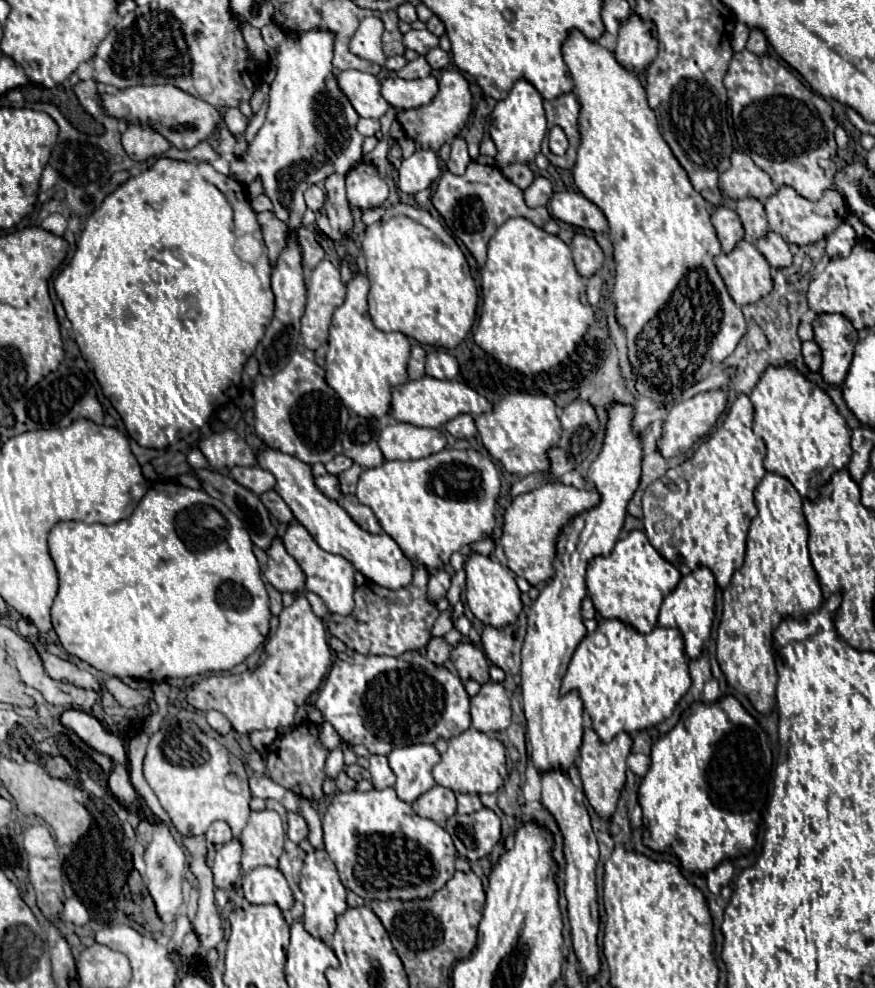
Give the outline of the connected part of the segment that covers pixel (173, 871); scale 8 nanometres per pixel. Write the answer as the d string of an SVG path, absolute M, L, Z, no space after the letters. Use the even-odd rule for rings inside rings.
M158 824L154 828L154 838L146 848L144 854L146 860L146 882L148 882L148 890L156 902L156 910L164 920L170 920L176 916L184 896L182 896L182 880L184 880L184 866L186 866L186 854L182 850L182 846L176 842L176 838L172 836L172 832L166 828L166 824Z

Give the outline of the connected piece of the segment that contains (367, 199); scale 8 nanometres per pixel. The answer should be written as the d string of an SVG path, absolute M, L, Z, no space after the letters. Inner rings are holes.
M358 162L352 174L346 174L346 194L350 206L368 210L388 200L388 184L372 164Z

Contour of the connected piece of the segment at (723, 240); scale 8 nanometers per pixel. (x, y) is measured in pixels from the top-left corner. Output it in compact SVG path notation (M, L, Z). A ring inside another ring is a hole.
M718 206L712 214L712 224L716 228L718 240L722 244L722 252L730 252L736 242L744 236L744 228L740 224L740 218L736 216L734 210L726 206Z

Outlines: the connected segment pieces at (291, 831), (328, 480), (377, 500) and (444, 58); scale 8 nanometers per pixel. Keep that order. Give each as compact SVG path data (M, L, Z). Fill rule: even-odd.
M288 812L288 838L298 844L306 836L308 836L306 820L296 812Z
M326 474L326 476L316 476L316 486L320 488L320 492L324 492L326 496L330 496L332 500L338 500L342 496L340 492L340 482L334 474Z
M446 448L420 460L386 460L376 468L366 468L358 478L356 496L362 504L370 506L382 524L382 530L400 546L400 550L414 562L426 568L444 568L450 554L462 550L484 536L490 536L496 528L496 502L500 496L498 470L488 456L482 456L474 448L454 450Z
M432 48L424 58L434 70L444 70L448 66L448 62L450 62L450 56L442 48Z

